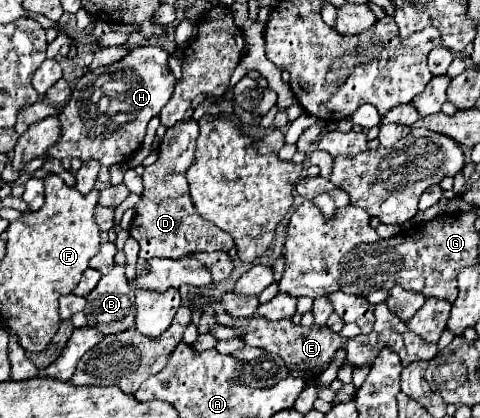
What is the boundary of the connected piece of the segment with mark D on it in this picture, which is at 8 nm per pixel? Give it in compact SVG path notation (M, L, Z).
M178 123L166 129L162 147L158 151L158 161L144 169L144 191L142 199L134 207L134 219L130 225L130 235L140 245L140 257L164 257L164 259L182 259L192 253L212 253L228 251L234 247L234 241L224 231L218 231L214 223L206 221L194 207L188 191L186 171L194 163L194 149L198 137L198 123Z

